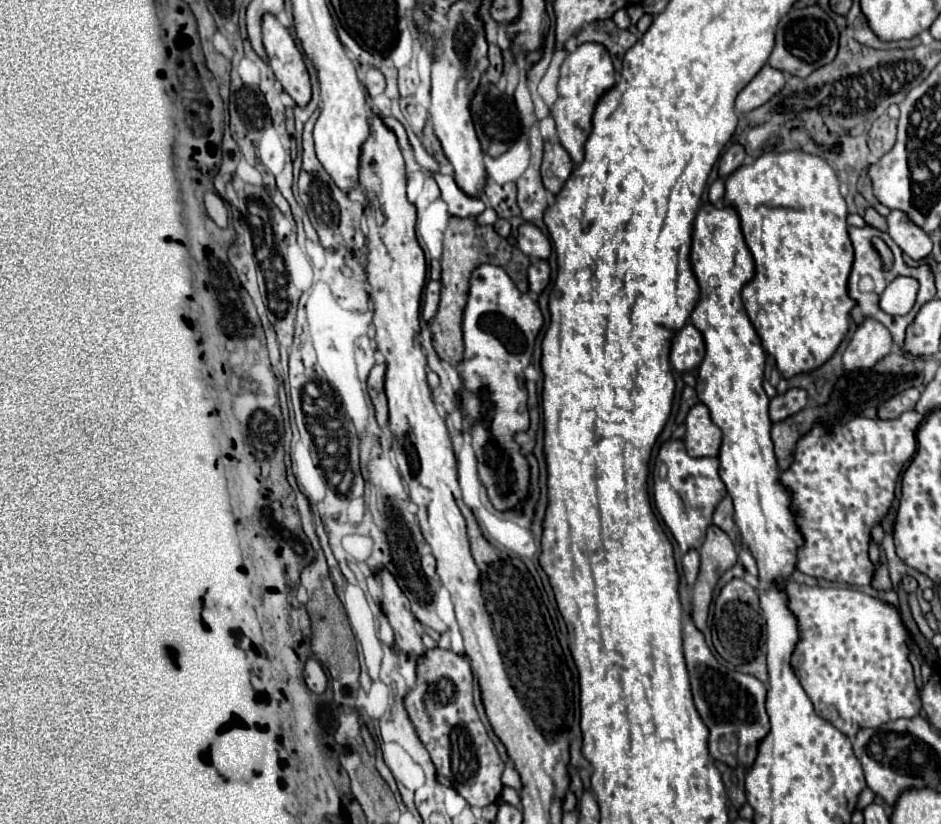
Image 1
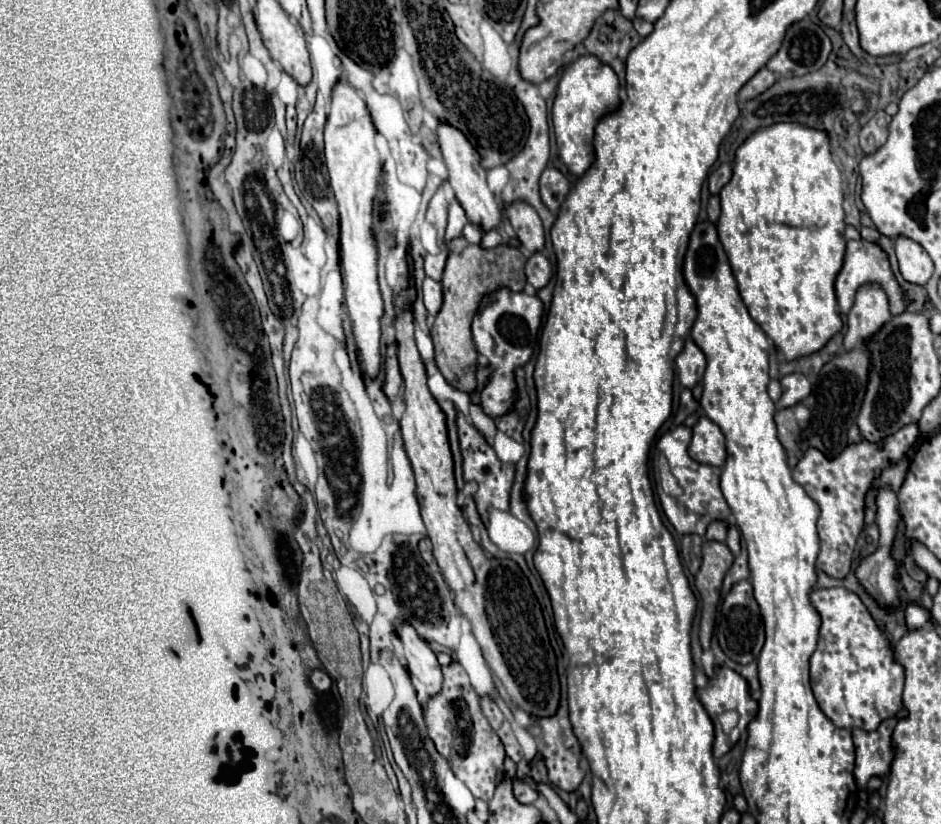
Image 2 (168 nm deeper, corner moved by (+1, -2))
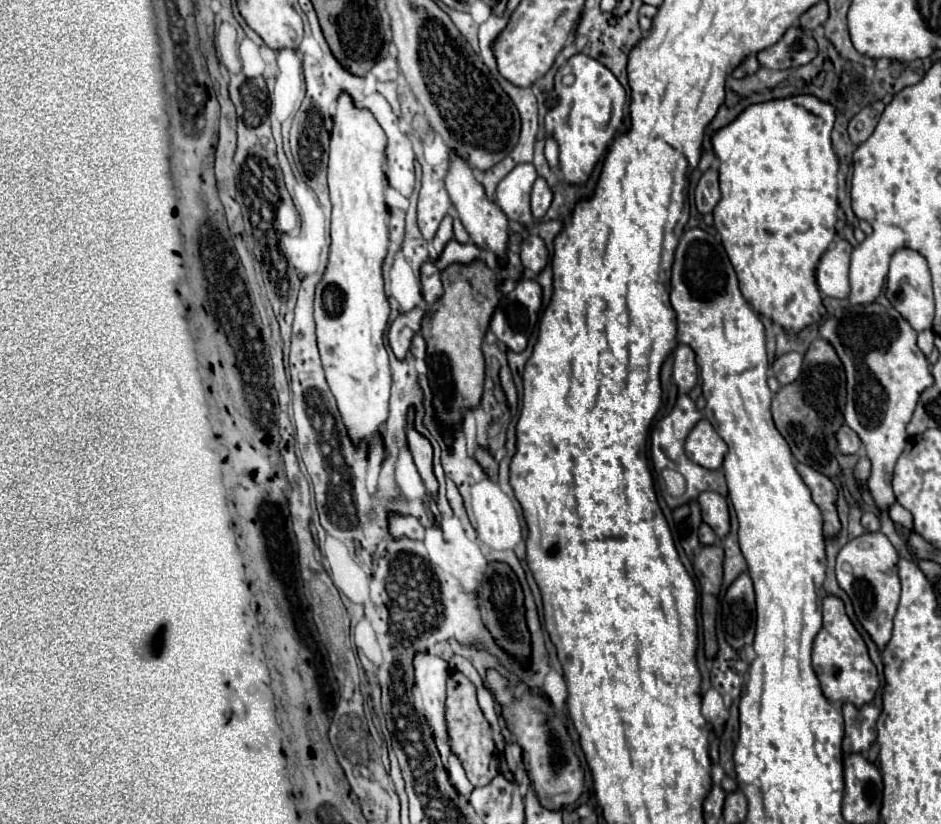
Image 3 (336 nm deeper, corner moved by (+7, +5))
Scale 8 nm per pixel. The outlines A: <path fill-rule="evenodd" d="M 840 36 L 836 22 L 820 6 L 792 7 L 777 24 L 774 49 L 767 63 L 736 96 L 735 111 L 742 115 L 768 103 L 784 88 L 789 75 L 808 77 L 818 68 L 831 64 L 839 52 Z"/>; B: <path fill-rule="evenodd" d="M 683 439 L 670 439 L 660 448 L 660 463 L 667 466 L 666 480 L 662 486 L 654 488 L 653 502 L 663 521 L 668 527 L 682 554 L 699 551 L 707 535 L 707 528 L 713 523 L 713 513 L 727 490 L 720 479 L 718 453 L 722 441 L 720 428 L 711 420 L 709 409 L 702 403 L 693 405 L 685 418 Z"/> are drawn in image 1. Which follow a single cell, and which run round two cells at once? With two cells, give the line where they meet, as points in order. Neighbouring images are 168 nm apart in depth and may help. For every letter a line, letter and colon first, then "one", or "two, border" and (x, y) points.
A: two, border (767, 64), (781, 70), (787, 76)
B: two, border (683, 439), (685, 451), (689, 455), (716, 457)

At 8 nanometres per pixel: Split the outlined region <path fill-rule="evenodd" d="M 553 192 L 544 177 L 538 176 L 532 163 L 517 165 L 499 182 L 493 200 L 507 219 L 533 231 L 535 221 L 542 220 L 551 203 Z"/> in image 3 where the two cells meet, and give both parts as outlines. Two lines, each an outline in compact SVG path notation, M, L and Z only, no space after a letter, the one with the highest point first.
M532 163L517 165L499 182L493 200L508 220L520 223L527 232L535 229L535 218L531 212L531 190L537 176Z
M537 176L531 190L531 212L535 221L542 220L551 206L553 198L553 192L547 184L547 180L544 177Z

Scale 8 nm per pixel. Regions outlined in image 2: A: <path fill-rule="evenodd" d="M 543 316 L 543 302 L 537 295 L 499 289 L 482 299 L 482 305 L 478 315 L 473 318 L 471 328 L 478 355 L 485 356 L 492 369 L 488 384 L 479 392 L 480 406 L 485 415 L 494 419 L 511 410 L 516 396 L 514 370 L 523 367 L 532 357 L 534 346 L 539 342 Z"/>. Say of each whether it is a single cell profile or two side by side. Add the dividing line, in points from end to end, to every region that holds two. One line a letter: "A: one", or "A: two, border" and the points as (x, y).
A: one

